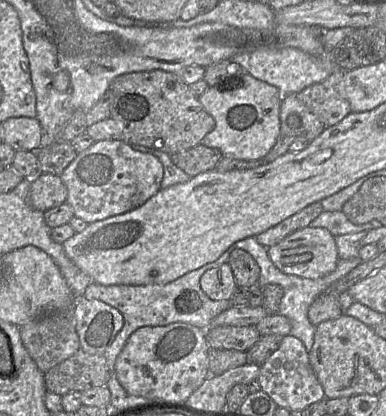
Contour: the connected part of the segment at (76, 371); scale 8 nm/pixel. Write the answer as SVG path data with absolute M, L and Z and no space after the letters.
M81 348L68 359L44 373L47 391L59 395L84 392L107 386L110 371L102 354L89 354Z

